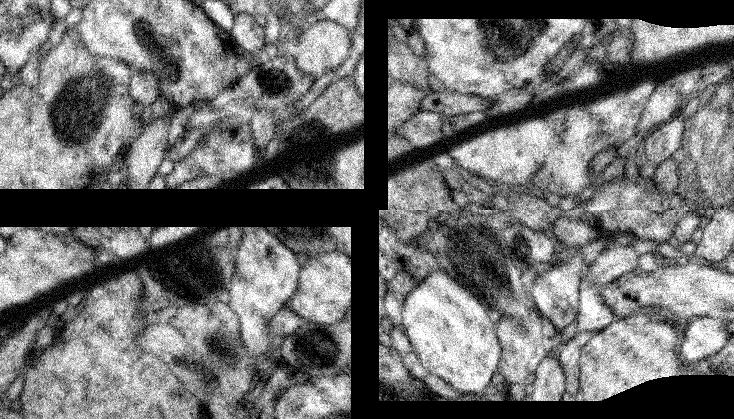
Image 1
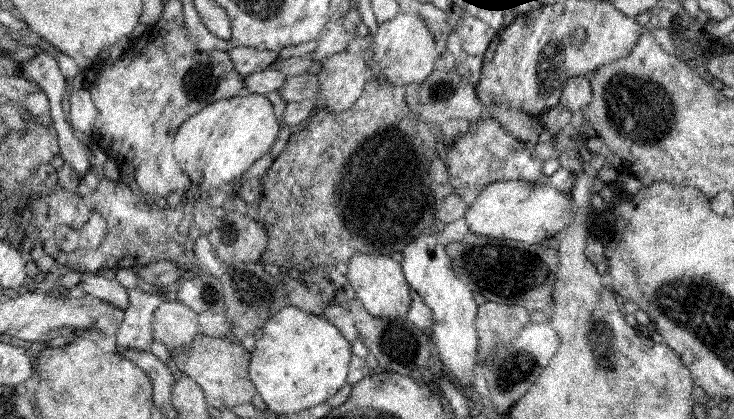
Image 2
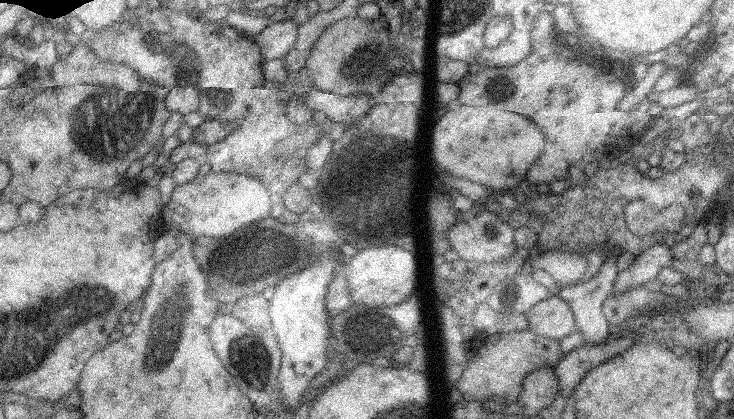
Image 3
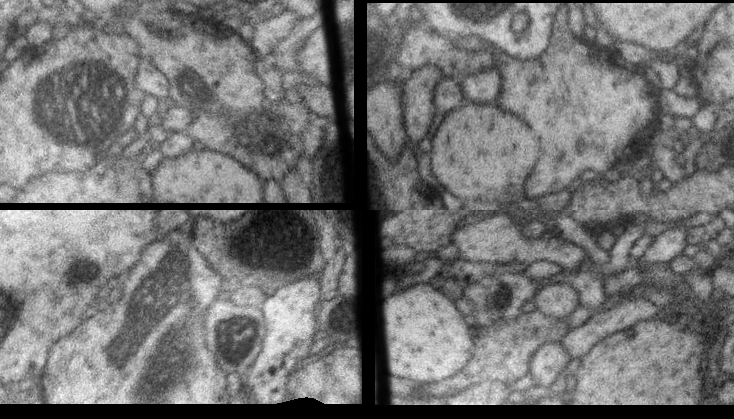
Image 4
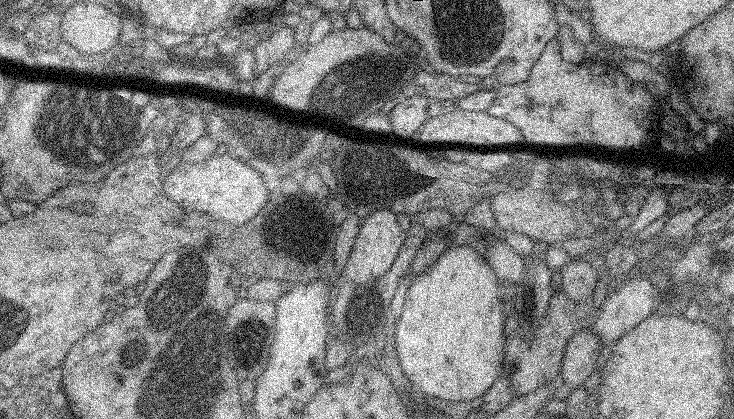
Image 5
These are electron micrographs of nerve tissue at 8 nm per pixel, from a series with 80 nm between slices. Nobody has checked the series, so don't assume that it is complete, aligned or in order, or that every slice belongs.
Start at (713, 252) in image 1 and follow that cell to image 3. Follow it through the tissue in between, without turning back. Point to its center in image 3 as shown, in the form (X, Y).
(733, 251)

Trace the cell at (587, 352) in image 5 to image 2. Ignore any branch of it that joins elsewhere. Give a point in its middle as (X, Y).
(187, 398)

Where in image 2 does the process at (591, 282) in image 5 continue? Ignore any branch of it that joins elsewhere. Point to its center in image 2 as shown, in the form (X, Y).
(174, 325)

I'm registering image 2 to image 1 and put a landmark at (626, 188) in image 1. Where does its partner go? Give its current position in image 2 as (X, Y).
(107, 190)

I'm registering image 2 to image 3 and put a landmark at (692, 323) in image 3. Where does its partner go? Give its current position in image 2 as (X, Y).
(39, 321)

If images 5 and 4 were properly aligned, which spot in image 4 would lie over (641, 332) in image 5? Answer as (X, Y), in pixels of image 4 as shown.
(628, 336)

